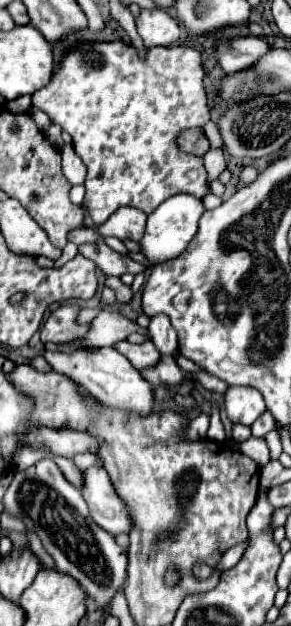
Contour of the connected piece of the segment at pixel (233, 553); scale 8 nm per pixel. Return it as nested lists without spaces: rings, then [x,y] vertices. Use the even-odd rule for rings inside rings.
[[[248,540],[246,542],[242,542],[242,544],[238,544],[238,546],[234,546],[234,548],[230,548],[226,554],[224,554],[224,558],[222,558],[222,570],[228,570],[228,568],[232,568],[240,558],[242,558],[242,554],[244,554],[244,548],[246,548],[246,544],[248,544]]]

